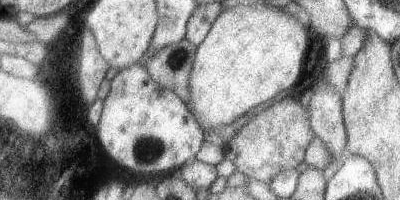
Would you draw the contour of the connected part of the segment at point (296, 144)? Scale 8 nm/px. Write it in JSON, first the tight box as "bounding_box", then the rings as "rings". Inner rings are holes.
{"bounding_box":[229,94,317,184],"rings":[[[293,94],[283,95],[243,126],[231,143],[229,158],[238,164],[239,172],[247,178],[267,184],[285,170],[304,168],[309,148],[317,138],[311,117],[310,108],[301,104],[300,99],[297,100]]]}

